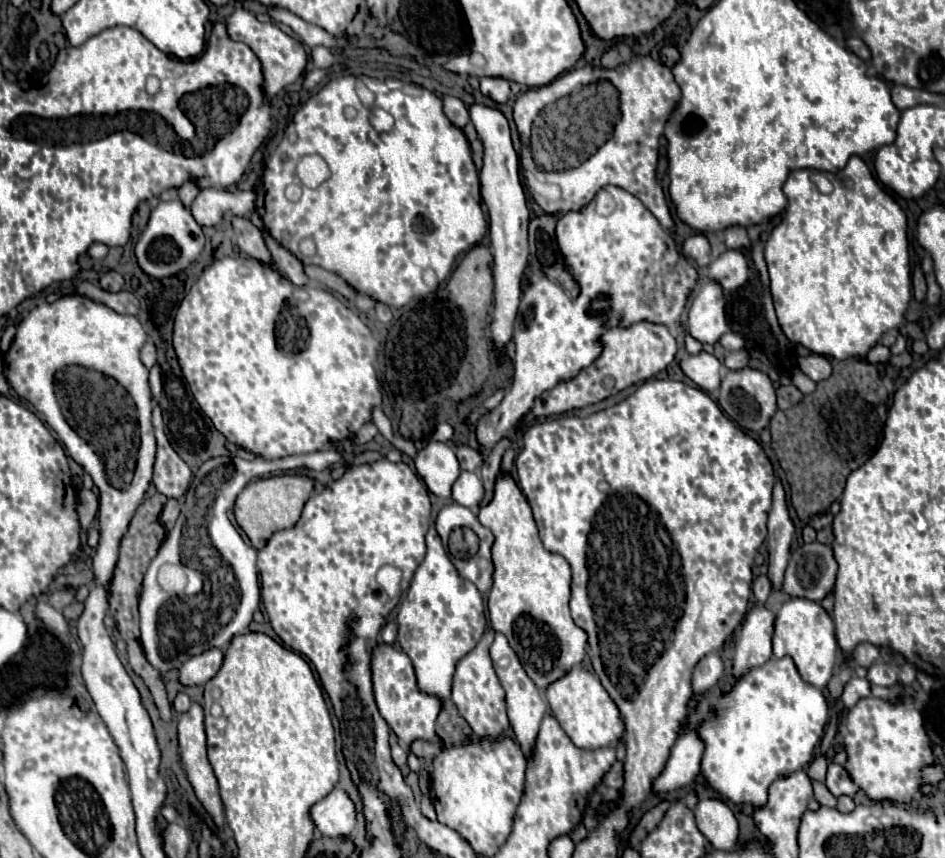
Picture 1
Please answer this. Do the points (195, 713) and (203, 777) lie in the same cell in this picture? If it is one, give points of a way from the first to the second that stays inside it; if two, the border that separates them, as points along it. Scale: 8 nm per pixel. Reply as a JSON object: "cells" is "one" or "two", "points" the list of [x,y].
{"cells":"one","points":[[199,747],[195,774]]}

